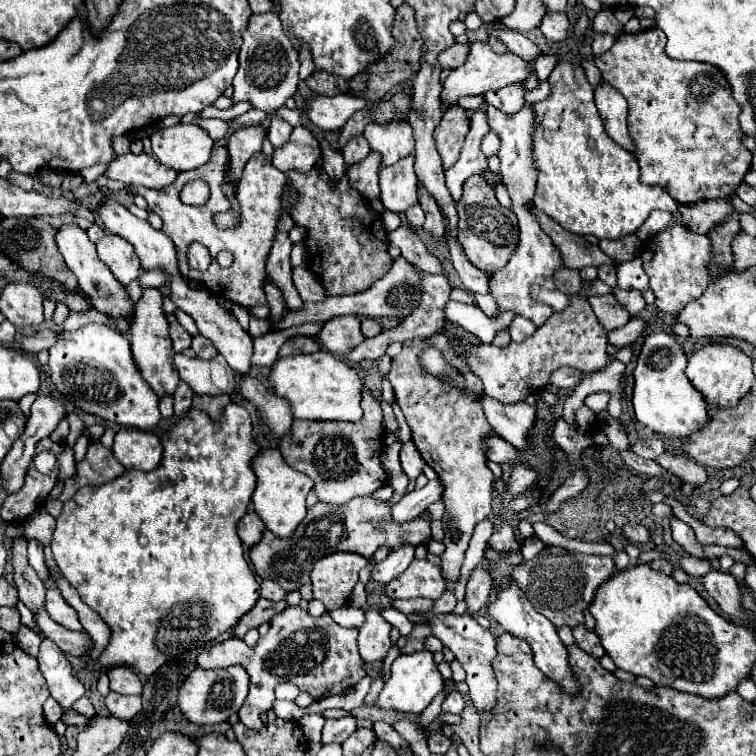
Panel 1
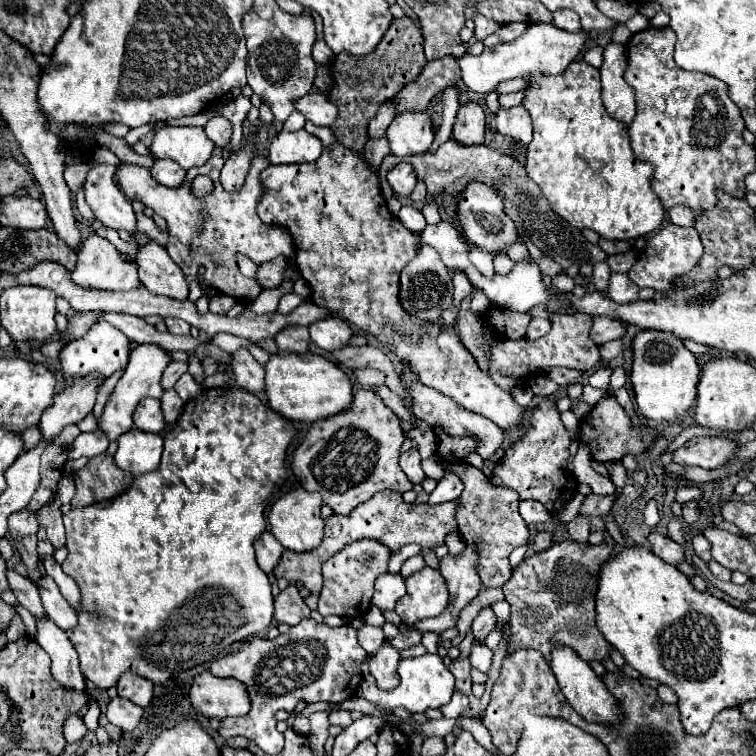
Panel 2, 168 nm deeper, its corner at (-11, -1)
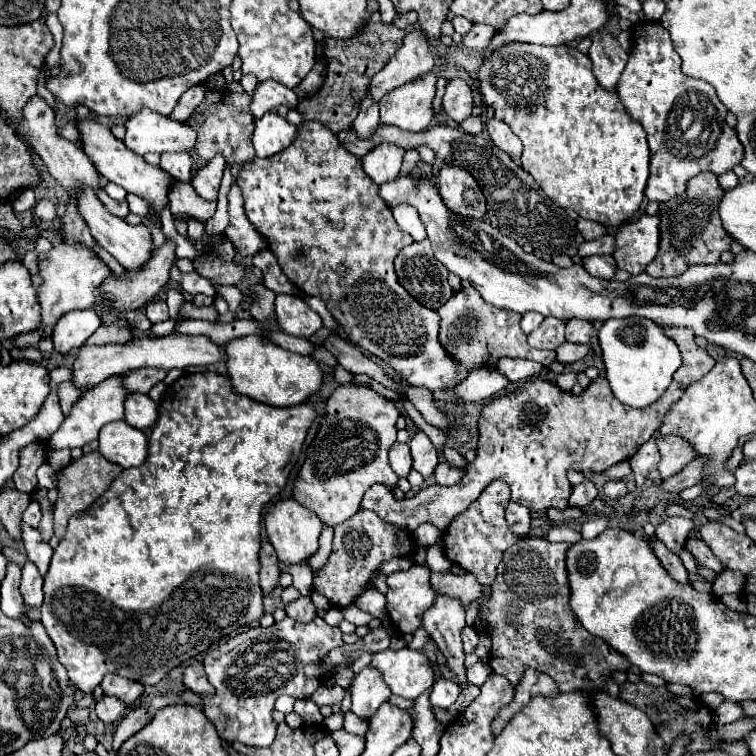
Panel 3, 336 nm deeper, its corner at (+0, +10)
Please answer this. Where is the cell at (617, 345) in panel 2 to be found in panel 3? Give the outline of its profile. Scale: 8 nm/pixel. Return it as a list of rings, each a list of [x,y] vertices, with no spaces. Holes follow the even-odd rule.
[[[562,343],[562,345],[556,349],[556,355],[558,355],[558,361],[560,361],[560,363],[574,363],[574,361],[584,359],[584,355],[586,355],[588,351],[590,351],[588,345]]]

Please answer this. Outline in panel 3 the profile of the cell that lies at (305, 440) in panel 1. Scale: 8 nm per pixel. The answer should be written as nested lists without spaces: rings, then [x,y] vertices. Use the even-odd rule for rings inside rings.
[[[362,383],[340,385],[326,403],[326,417],[308,447],[292,497],[314,511],[322,523],[334,527],[360,509],[360,501],[372,485],[382,483],[386,487],[396,487],[398,477],[388,465],[388,449],[396,441],[398,417],[400,411],[394,403],[374,389]]]

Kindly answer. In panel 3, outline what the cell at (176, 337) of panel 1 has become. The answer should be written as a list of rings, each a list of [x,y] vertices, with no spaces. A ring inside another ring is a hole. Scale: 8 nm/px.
[[[160,299],[160,301],[150,301],[150,303],[146,305],[144,313],[146,313],[146,317],[148,317],[150,323],[158,323],[158,321],[170,319],[168,307],[166,307],[166,301],[164,301],[164,299]]]

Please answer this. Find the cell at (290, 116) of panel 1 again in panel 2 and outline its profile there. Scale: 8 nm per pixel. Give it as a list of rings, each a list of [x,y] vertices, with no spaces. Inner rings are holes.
[[[307,122],[307,124],[305,124],[305,130],[307,130],[309,134],[315,134],[315,136],[323,142],[325,148],[329,148],[329,144],[335,144],[335,134],[333,134],[327,126],[313,126],[311,122]]]

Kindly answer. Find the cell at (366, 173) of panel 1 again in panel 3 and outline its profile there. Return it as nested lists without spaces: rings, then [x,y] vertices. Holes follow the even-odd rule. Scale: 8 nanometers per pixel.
[[[366,93],[366,97],[360,103],[360,111],[358,117],[354,119],[354,129],[358,133],[358,137],[370,137],[380,125],[380,115],[378,115],[378,103],[370,97],[370,93]]]

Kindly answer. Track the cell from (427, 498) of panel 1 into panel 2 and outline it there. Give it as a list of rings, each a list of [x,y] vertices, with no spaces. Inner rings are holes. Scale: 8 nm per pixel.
[[[445,472],[445,476],[439,480],[437,488],[429,494],[427,498],[427,504],[433,506],[433,504],[443,504],[443,502],[449,502],[449,500],[457,500],[459,494],[463,490],[463,482],[457,474],[453,472]]]

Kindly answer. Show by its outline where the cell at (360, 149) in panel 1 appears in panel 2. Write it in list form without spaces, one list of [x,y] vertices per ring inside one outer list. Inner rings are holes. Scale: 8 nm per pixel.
[[[387,100],[379,110],[377,110],[377,114],[371,118],[371,122],[369,122],[369,130],[367,130],[367,134],[369,134],[369,138],[381,138],[381,136],[385,136],[385,130],[387,130],[387,126],[391,124],[391,120],[395,118],[395,112],[391,112],[391,102]]]

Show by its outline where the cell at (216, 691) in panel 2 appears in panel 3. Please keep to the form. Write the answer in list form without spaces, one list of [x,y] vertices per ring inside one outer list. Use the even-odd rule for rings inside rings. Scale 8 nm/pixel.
[[[194,663],[194,665],[186,667],[186,671],[184,671],[184,685],[190,691],[198,693],[198,695],[212,695],[212,685],[206,679],[202,663]]]

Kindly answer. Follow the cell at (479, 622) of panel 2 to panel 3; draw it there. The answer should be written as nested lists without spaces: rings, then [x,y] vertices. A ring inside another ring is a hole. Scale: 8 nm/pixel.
[[[466,627],[462,631],[462,641],[464,641],[464,653],[472,653],[478,645],[478,635],[474,631],[474,627]]]

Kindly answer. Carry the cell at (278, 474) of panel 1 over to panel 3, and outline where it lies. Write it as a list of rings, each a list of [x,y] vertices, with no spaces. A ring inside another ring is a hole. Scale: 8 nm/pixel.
[[[286,499],[286,501],[276,503],[268,511],[268,515],[264,517],[264,525],[266,525],[268,541],[276,549],[276,555],[278,555],[280,563],[284,563],[284,565],[302,565],[314,553],[318,553],[318,547],[320,547],[318,537],[320,537],[320,531],[322,531],[322,521],[316,517],[316,513],[304,509],[302,505],[296,505],[296,501]]]

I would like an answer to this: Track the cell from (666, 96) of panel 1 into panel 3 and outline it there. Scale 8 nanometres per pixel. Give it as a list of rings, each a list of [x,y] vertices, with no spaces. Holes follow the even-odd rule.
[[[642,21],[632,27],[632,55],[626,63],[626,69],[622,71],[622,77],[616,85],[618,97],[624,103],[628,115],[642,123],[648,135],[648,145],[650,145],[650,177],[646,185],[646,199],[648,201],[668,201],[676,195],[682,195],[686,189],[686,183],[702,173],[710,171],[714,175],[722,175],[730,171],[734,165],[738,165],[744,157],[742,143],[736,137],[736,131],[732,127],[726,127],[726,113],[728,109],[722,105],[718,99],[716,91],[712,85],[706,81],[696,81],[690,77],[684,77],[680,71],[680,57],[674,51],[674,45],[670,41],[668,31],[660,23],[652,21]]]

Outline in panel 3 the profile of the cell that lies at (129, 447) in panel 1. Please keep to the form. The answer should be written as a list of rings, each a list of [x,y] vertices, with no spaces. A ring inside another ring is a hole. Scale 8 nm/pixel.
[[[114,421],[104,425],[100,429],[98,443],[100,443],[98,447],[100,455],[124,469],[140,467],[148,455],[146,435],[138,429],[132,429],[124,421]]]

